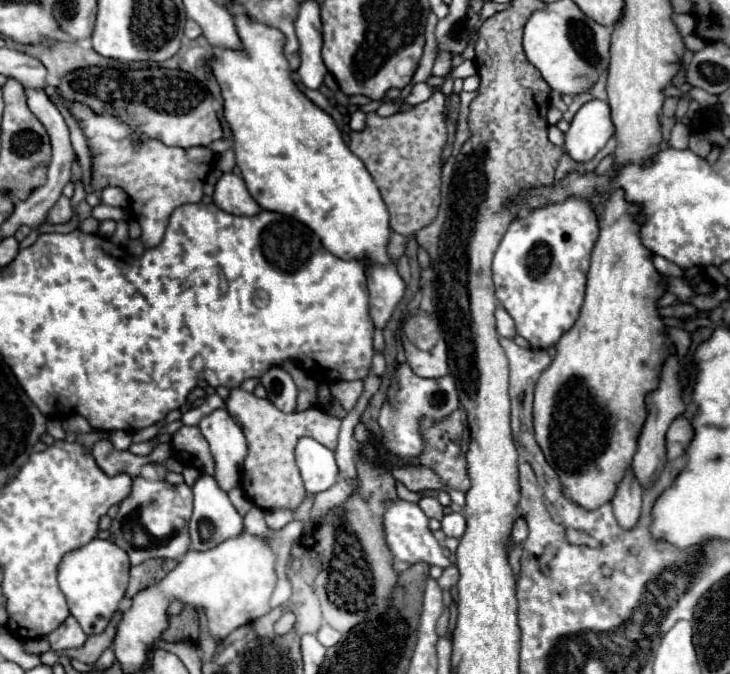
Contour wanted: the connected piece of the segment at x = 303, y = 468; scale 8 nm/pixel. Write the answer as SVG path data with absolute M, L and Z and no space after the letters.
M312 437L298 439L296 461L308 495L326 491L338 481L338 465L334 453Z

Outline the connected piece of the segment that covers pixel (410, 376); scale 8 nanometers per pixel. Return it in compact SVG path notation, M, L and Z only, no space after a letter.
M402 363L396 371L398 381L398 393L396 393L396 405L382 405L378 425L384 431L384 447L388 453L396 457L418 457L422 453L422 437L418 433L418 421L420 417L432 417L442 419L454 409L458 409L458 391L450 375L438 377L438 379L420 379L416 377L406 363Z

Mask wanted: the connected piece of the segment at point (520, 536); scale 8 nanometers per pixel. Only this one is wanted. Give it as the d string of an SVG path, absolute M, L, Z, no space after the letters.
M518 519L518 521L514 523L514 527L512 527L512 533L510 533L512 543L520 543L520 541L524 541L524 539L526 539L526 535L528 535L526 521L524 521L524 519Z

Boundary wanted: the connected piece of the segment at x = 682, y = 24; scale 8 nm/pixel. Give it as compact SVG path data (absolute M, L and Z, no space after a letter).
M674 13L672 21L674 21L676 29L680 31L680 35L690 35L694 31L694 15L690 15L690 13L686 13L686 15L684 13L682 15Z

